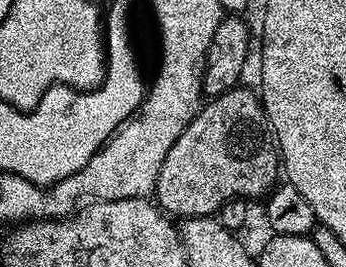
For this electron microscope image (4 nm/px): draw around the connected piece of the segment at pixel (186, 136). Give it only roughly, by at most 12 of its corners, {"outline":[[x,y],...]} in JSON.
{"outline":[[213,96],[168,149],[167,216],[213,216],[279,179],[261,98]]}

